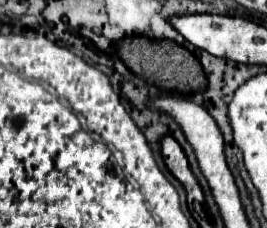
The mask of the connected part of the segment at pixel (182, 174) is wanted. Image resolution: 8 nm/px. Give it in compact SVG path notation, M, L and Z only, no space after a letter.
M174 136L162 138L162 154L164 154L164 162L166 162L168 170L170 170L188 190L192 188L192 198L188 198L188 202L190 202L190 204L200 204L200 206L204 206L206 200L204 200L202 186L198 184L196 176L192 174L190 164L188 164L188 158L186 158L182 146L174 140Z

